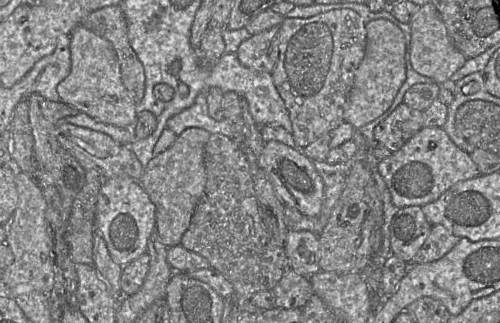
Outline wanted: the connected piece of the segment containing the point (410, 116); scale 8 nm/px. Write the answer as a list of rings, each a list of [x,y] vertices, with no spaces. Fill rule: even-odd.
[[[403,102],[376,126],[374,139],[395,153],[423,128],[423,122],[424,113]]]

